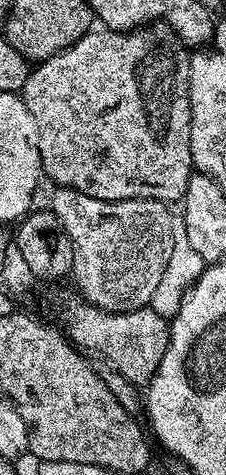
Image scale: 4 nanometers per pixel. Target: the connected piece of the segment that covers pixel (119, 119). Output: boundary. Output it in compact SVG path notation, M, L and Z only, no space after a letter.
M153 22L132 29L131 32L113 30L93 30L87 32L78 42L66 50L54 54L49 60L39 61L29 71L22 89L22 97L30 115L37 123L34 141L41 156L43 175L53 180L53 185L73 188L103 200L162 200L165 202L183 201L186 186L194 175L194 165L190 154L190 52L183 40L172 33L167 24Z

